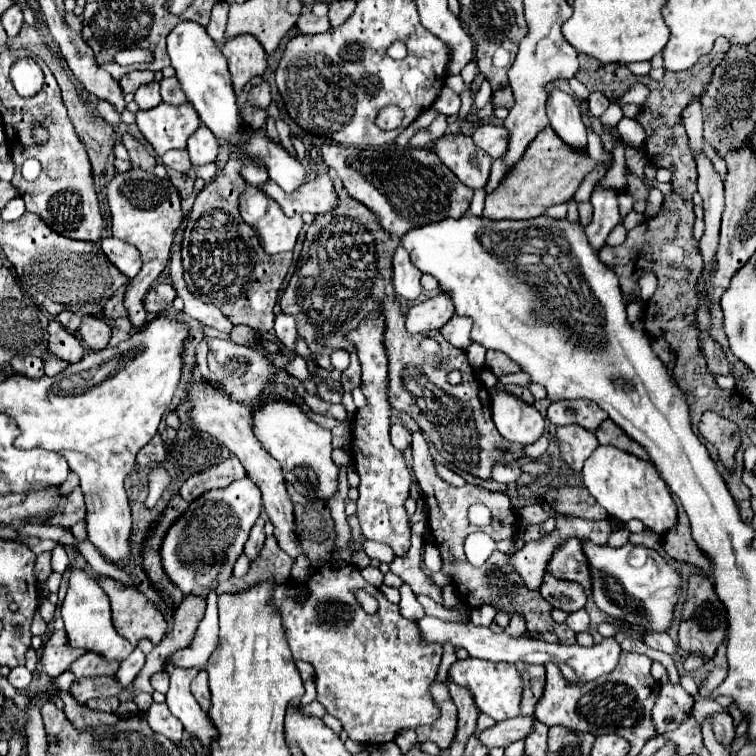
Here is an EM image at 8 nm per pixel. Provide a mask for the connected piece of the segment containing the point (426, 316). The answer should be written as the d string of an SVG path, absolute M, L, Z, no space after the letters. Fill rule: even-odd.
M438 295L408 309L406 329L410 333L428 333L432 329L440 329L452 315L454 315L454 305L450 297Z

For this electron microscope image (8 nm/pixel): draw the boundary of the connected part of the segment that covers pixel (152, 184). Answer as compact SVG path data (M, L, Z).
M132 167L130 171L116 175L110 181L106 195L108 195L108 205L112 211L112 235L116 239L132 243L142 253L144 265L142 265L140 273L128 283L128 291L126 291L126 299L124 299L124 305L128 309L128 319L132 321L134 331L136 331L148 319L144 303L142 303L144 295L150 289L150 285L166 269L174 233L180 229L180 225L184 221L184 211L180 207L182 199L180 199L178 189L168 179L162 181L154 173L140 171L138 167Z

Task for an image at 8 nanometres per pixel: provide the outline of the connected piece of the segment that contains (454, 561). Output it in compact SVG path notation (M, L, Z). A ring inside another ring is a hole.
M416 431L412 435L412 455L414 455L414 475L416 475L416 481L422 489L422 497L426 499L428 525L430 525L430 531L434 535L436 547L442 553L442 561L444 561L442 571L452 575L452 583L458 591L460 601L470 609L476 609L476 607L482 607L482 605L494 605L494 607L498 607L498 609L502 609L510 615L522 613L530 633L534 633L534 631L552 631L560 637L560 643L564 643L564 645L576 643L576 633L566 623L552 621L552 617L550 617L552 605L540 595L540 591L526 589L520 583L520 577L516 573L512 573L512 567L508 565L508 555L504 555L500 551L494 551L482 567L470 565L466 555L464 555L464 539L472 531L484 531L494 541L514 537L514 533L516 533L516 515L512 513L510 499L502 493L492 493L488 489L482 489L482 487L476 487L476 485L456 489L456 487L452 487L452 485L448 485L446 481L440 479L436 469L434 469L434 459L428 451L428 443L422 437L422 431ZM472 503L484 503L492 511L492 521L490 521L488 527L476 527L468 521L468 507Z

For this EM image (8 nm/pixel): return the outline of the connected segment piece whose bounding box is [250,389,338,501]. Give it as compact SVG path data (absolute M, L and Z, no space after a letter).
M264 389L260 393L260 397L250 407L250 413L254 421L252 429L258 441L282 465L286 481L292 483L296 491L302 495L308 495L308 489L312 489L314 497L328 501L336 493L336 481L338 481L338 467L330 457L332 433L314 423L298 403L278 395L272 389Z

